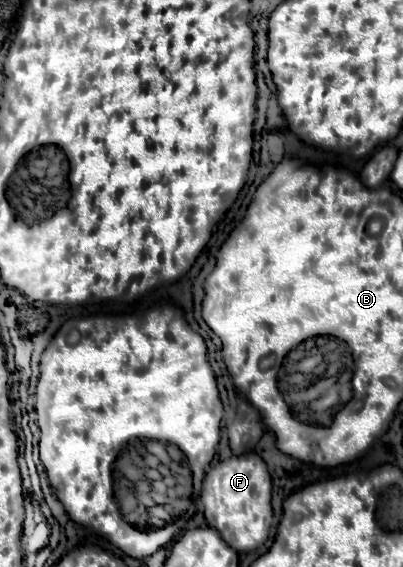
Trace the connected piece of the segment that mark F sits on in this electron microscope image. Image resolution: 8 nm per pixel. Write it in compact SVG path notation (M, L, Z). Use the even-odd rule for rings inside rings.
M245 453L219 461L209 469L203 481L201 501L209 527L217 529L223 541L235 551L253 551L269 537L273 509L271 509L271 477L265 461L257 453Z

